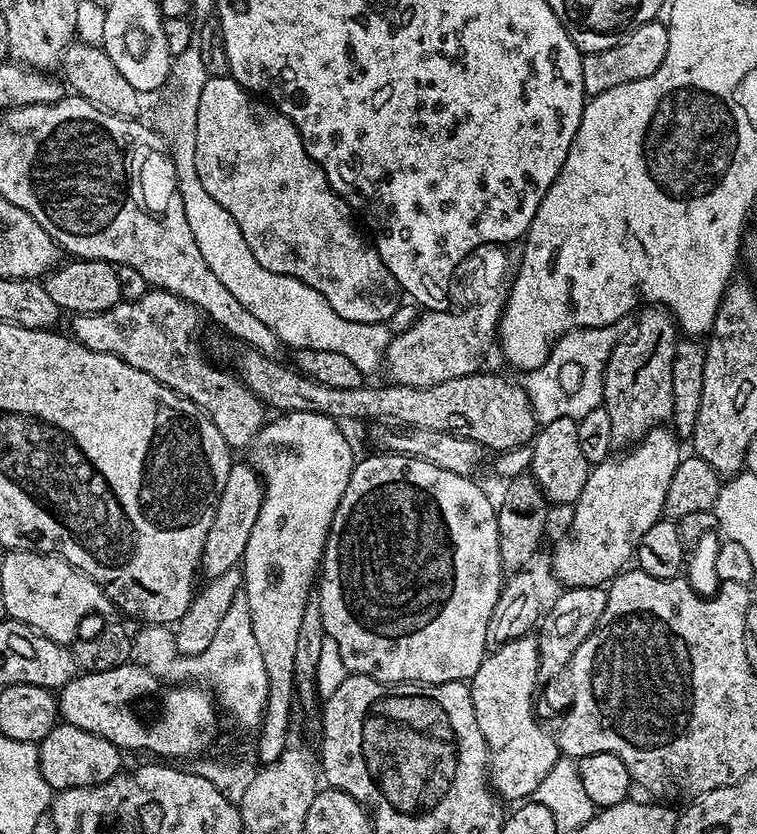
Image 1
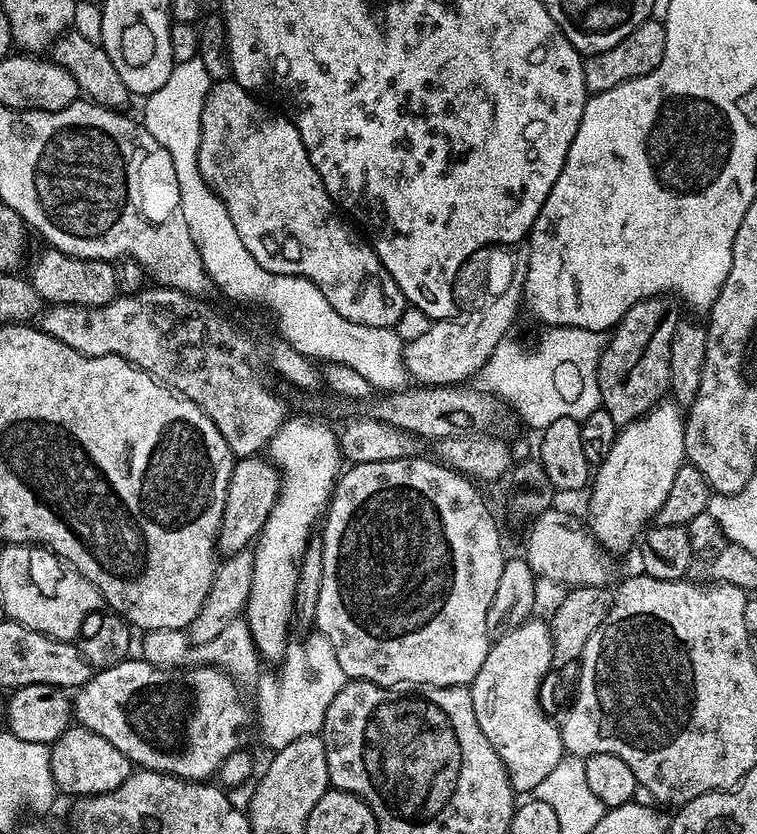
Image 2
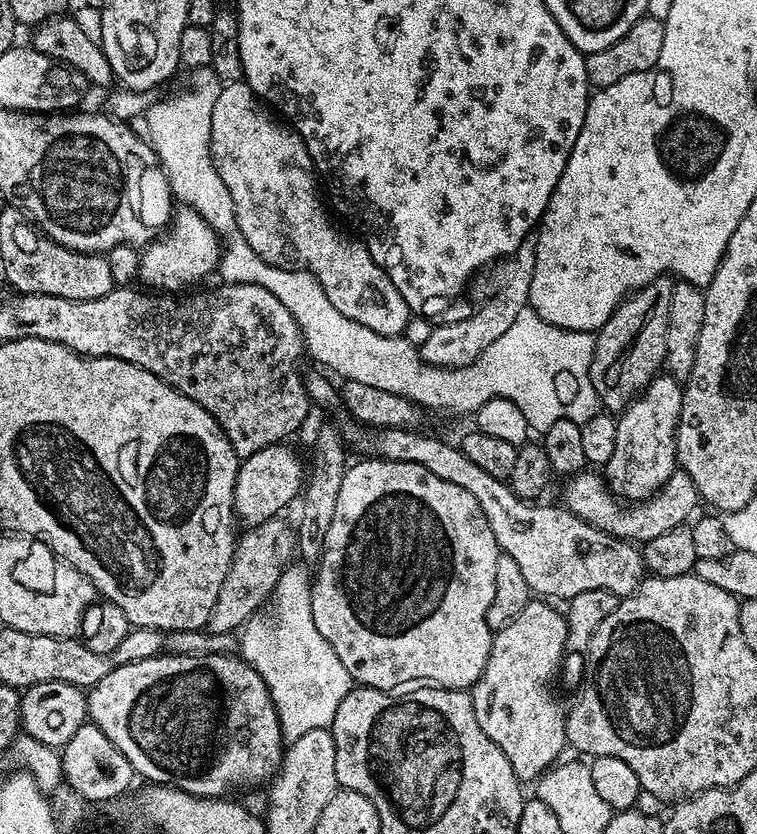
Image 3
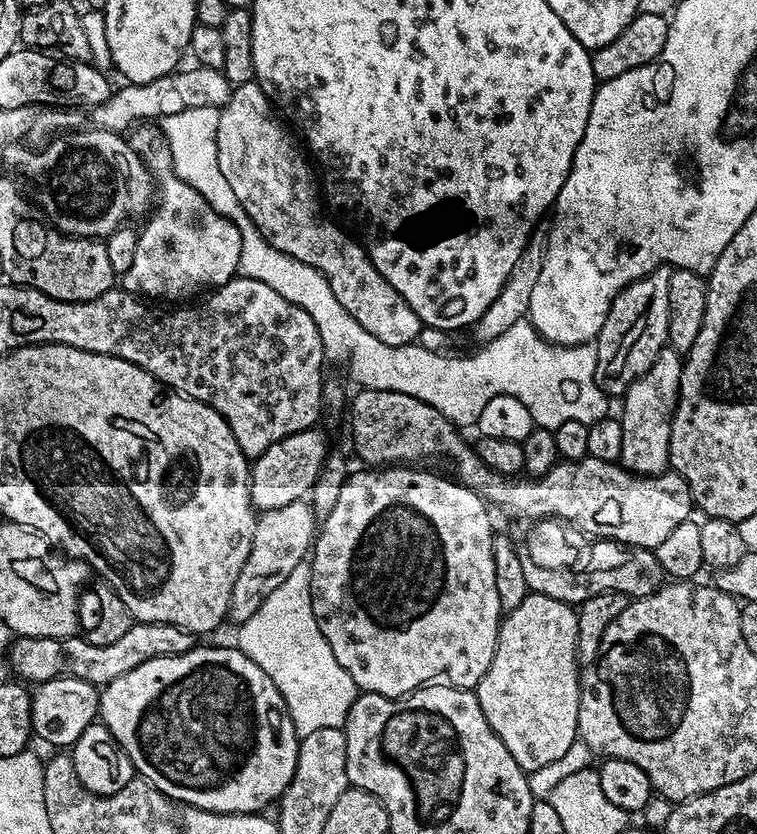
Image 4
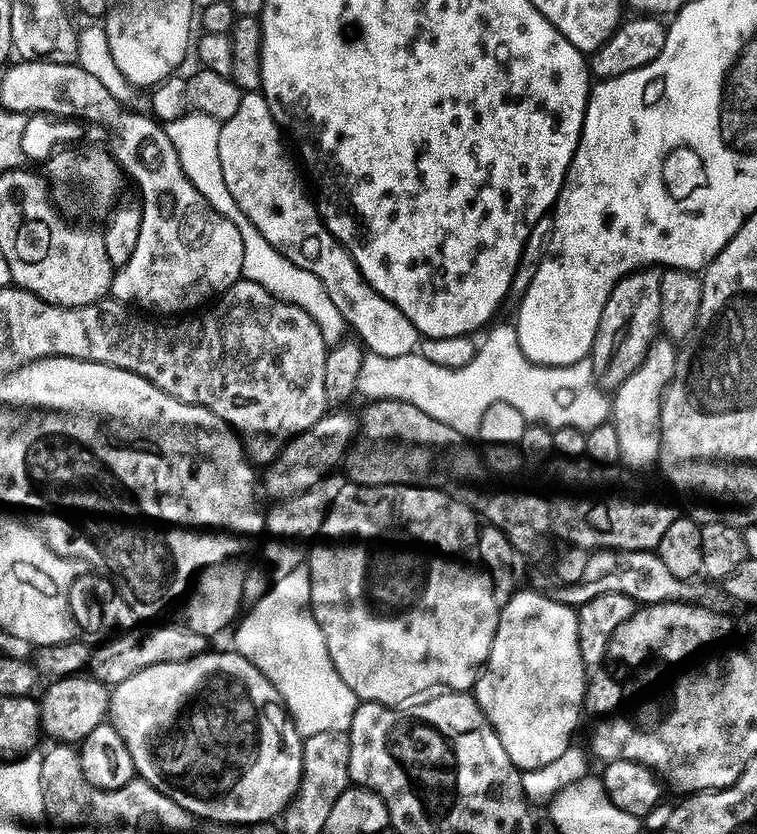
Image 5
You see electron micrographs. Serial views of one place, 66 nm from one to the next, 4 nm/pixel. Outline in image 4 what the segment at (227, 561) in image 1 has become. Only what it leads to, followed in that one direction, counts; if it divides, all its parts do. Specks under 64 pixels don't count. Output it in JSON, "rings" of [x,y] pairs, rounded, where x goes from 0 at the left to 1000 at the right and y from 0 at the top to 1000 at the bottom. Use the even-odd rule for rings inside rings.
{"rings":[[[417,511],[383,520],[332,553],[328,583],[334,609],[343,614],[367,612],[367,607],[383,607],[383,602],[394,602],[408,594],[436,543],[433,528],[427,520]]]}

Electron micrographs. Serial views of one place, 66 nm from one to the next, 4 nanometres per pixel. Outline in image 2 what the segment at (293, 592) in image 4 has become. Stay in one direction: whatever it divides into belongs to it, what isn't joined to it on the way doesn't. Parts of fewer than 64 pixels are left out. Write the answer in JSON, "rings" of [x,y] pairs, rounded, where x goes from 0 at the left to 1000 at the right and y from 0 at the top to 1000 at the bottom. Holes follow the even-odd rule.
{"rings":[[[412,760],[403,772],[382,771],[369,801],[370,812],[354,844],[359,868],[349,873],[349,887],[359,899],[382,894],[404,881],[421,879],[428,871],[431,851],[436,851],[436,842],[441,842],[441,832],[446,832],[457,819],[452,799],[446,799],[446,784],[441,784],[441,775],[436,775],[433,766],[421,760]]]}

